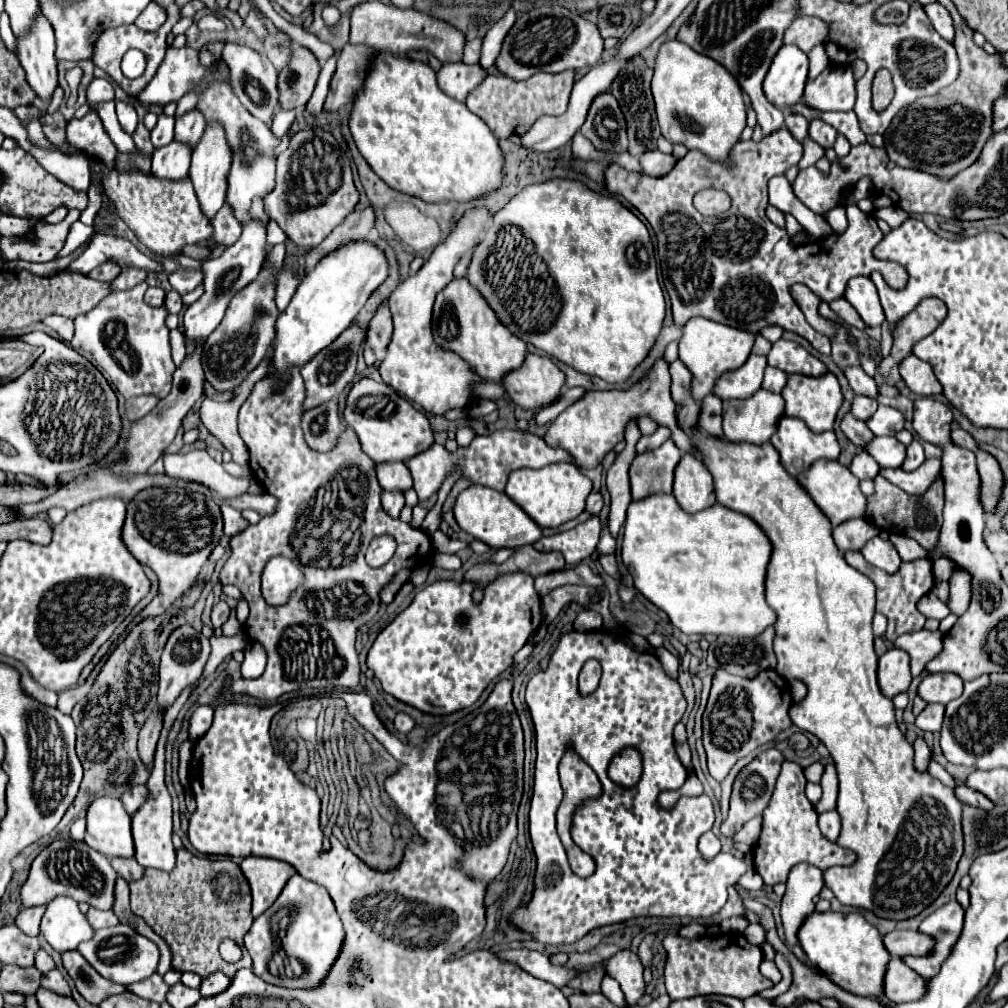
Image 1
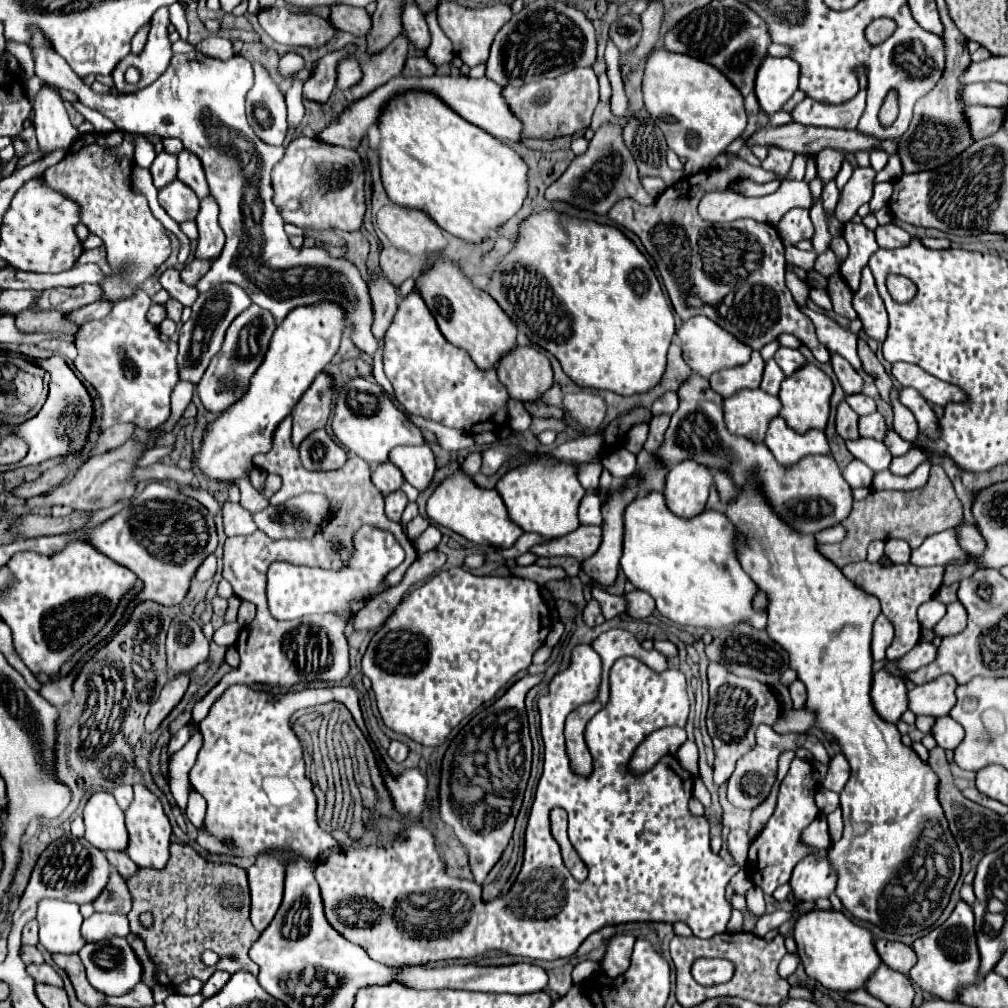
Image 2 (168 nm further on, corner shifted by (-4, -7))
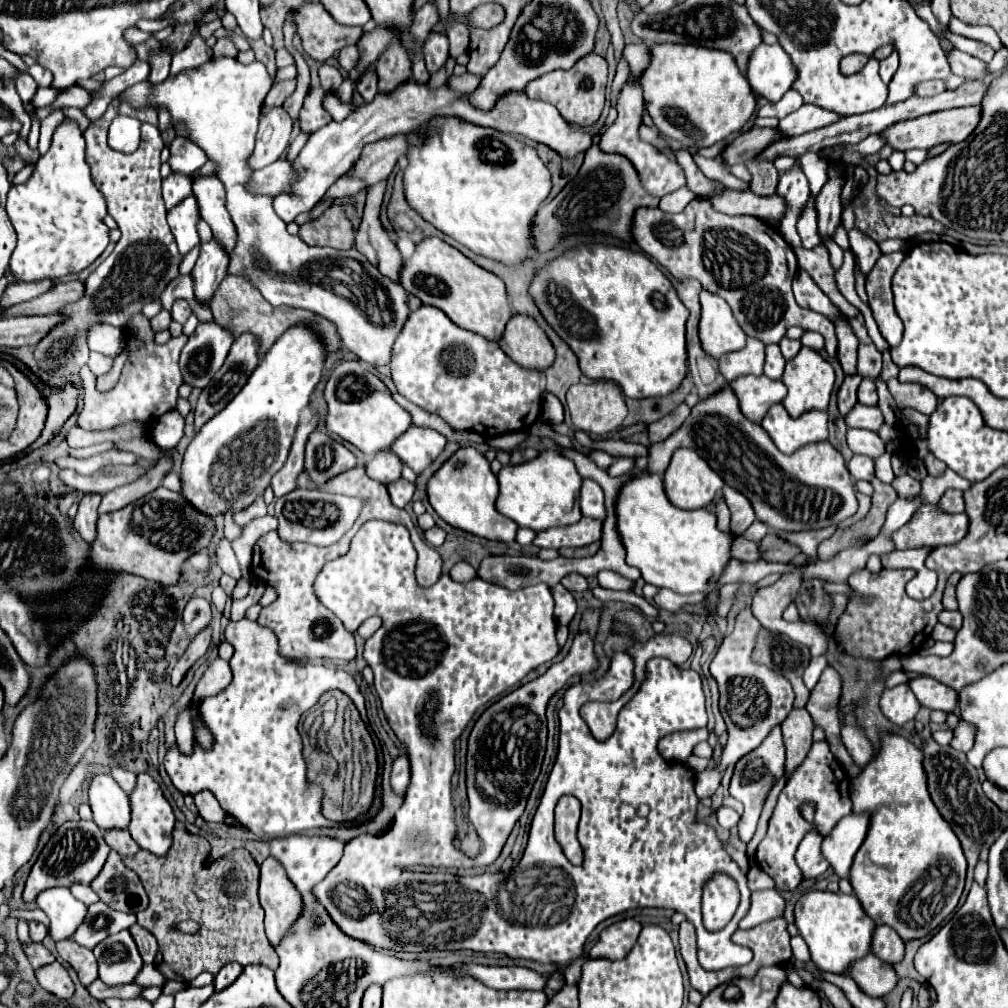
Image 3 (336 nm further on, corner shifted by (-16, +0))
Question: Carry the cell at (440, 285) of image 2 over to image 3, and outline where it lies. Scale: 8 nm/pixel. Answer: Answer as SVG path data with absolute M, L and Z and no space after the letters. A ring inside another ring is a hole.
M426 237L416 245L412 257L402 263L400 283L424 305L442 309L458 327L484 335L490 341L500 339L504 325L512 317L504 281L494 273L478 267L458 249L450 247L438 237Z

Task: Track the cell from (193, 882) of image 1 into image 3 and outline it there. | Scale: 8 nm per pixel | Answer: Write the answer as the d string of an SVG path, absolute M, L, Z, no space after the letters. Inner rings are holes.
M174 829L172 849L164 857L156 857L146 849L140 849L136 857L122 857L122 861L138 873L150 905L138 913L138 925L152 931L158 939L160 951L156 955L156 967L166 979L190 983L202 971L216 975L226 963L260 963L278 969L278 955L266 939L266 953L260 953L260 937L264 933L264 909L258 903L258 879L260 867L246 849L236 849L236 857L222 857L208 861L210 843L202 835ZM200 901L200 909L196 909ZM196 909L196 913L192 913ZM178 921L198 921L200 933L178 933L172 925Z

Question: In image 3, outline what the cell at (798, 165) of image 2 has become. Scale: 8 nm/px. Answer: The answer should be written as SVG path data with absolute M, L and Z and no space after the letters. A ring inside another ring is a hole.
M872 135L872 137L866 137L864 141L856 143L856 145L846 145L846 147L854 149L862 155L872 155L872 153L878 153L884 147L884 139L882 139L882 135Z

